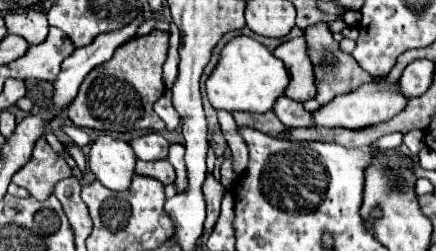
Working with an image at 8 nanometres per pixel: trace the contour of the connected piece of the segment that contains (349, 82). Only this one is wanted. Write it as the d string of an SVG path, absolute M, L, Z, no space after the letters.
M325 24L323 26L311 26L311 30L307 30L307 34L305 34L305 40L307 40L307 54L313 62L315 78L317 78L317 96L315 96L315 100L321 106L331 102L339 94L353 92L361 84L377 80L377 78L371 78L369 74L363 74L363 70L359 70L359 64L355 60L351 60L351 54L345 54L345 52L339 50L339 44L333 40L333 34L327 30Z

